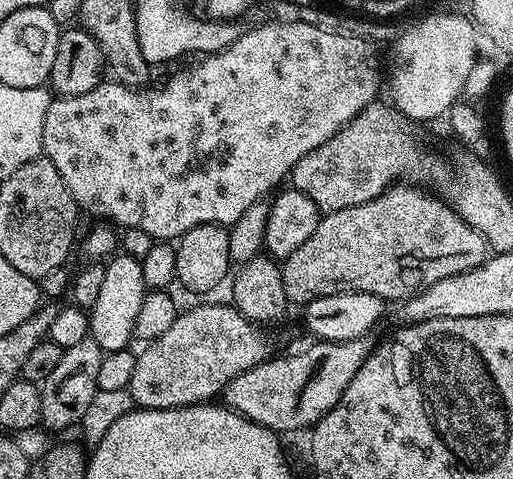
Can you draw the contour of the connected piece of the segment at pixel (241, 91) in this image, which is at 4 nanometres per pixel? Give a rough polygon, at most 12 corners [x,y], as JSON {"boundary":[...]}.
{"boundary":[[246,29],[51,98],[95,220],[235,223],[379,98],[373,43]]}

